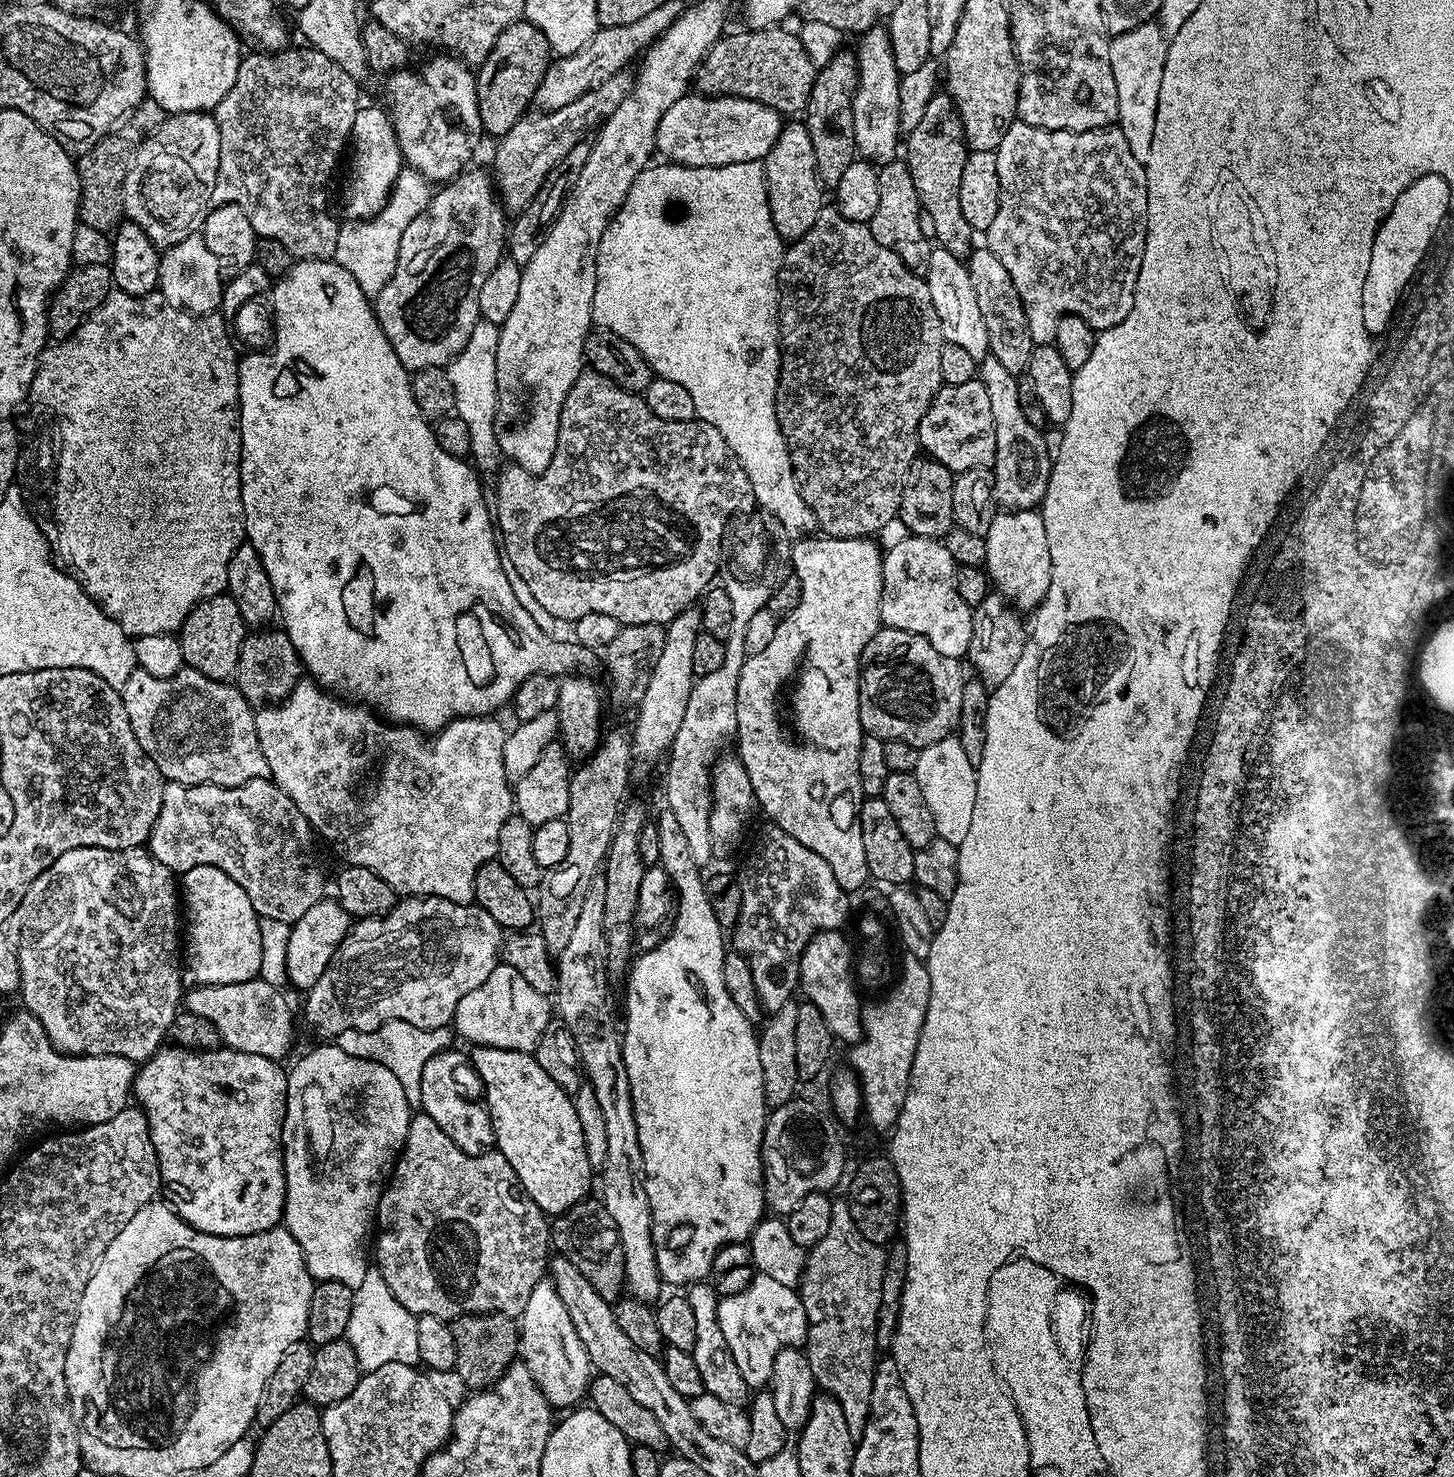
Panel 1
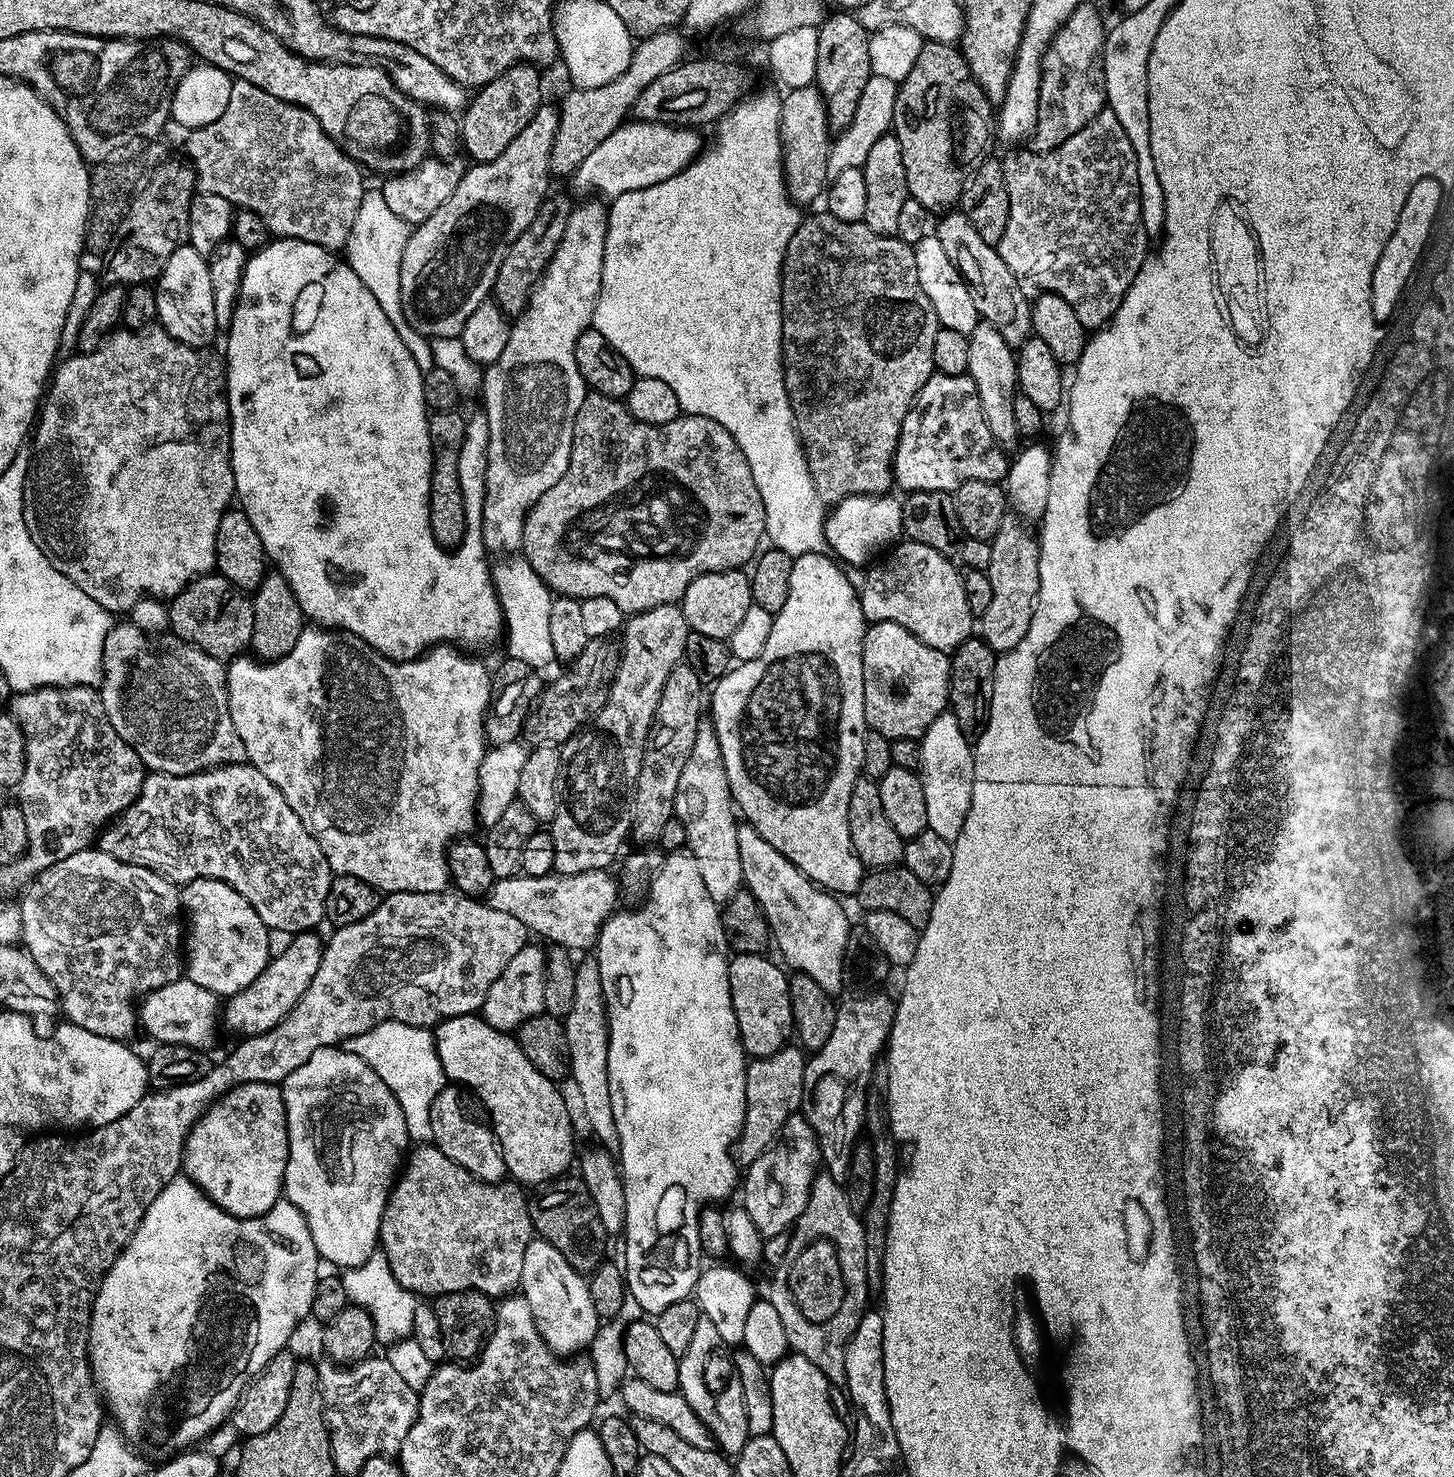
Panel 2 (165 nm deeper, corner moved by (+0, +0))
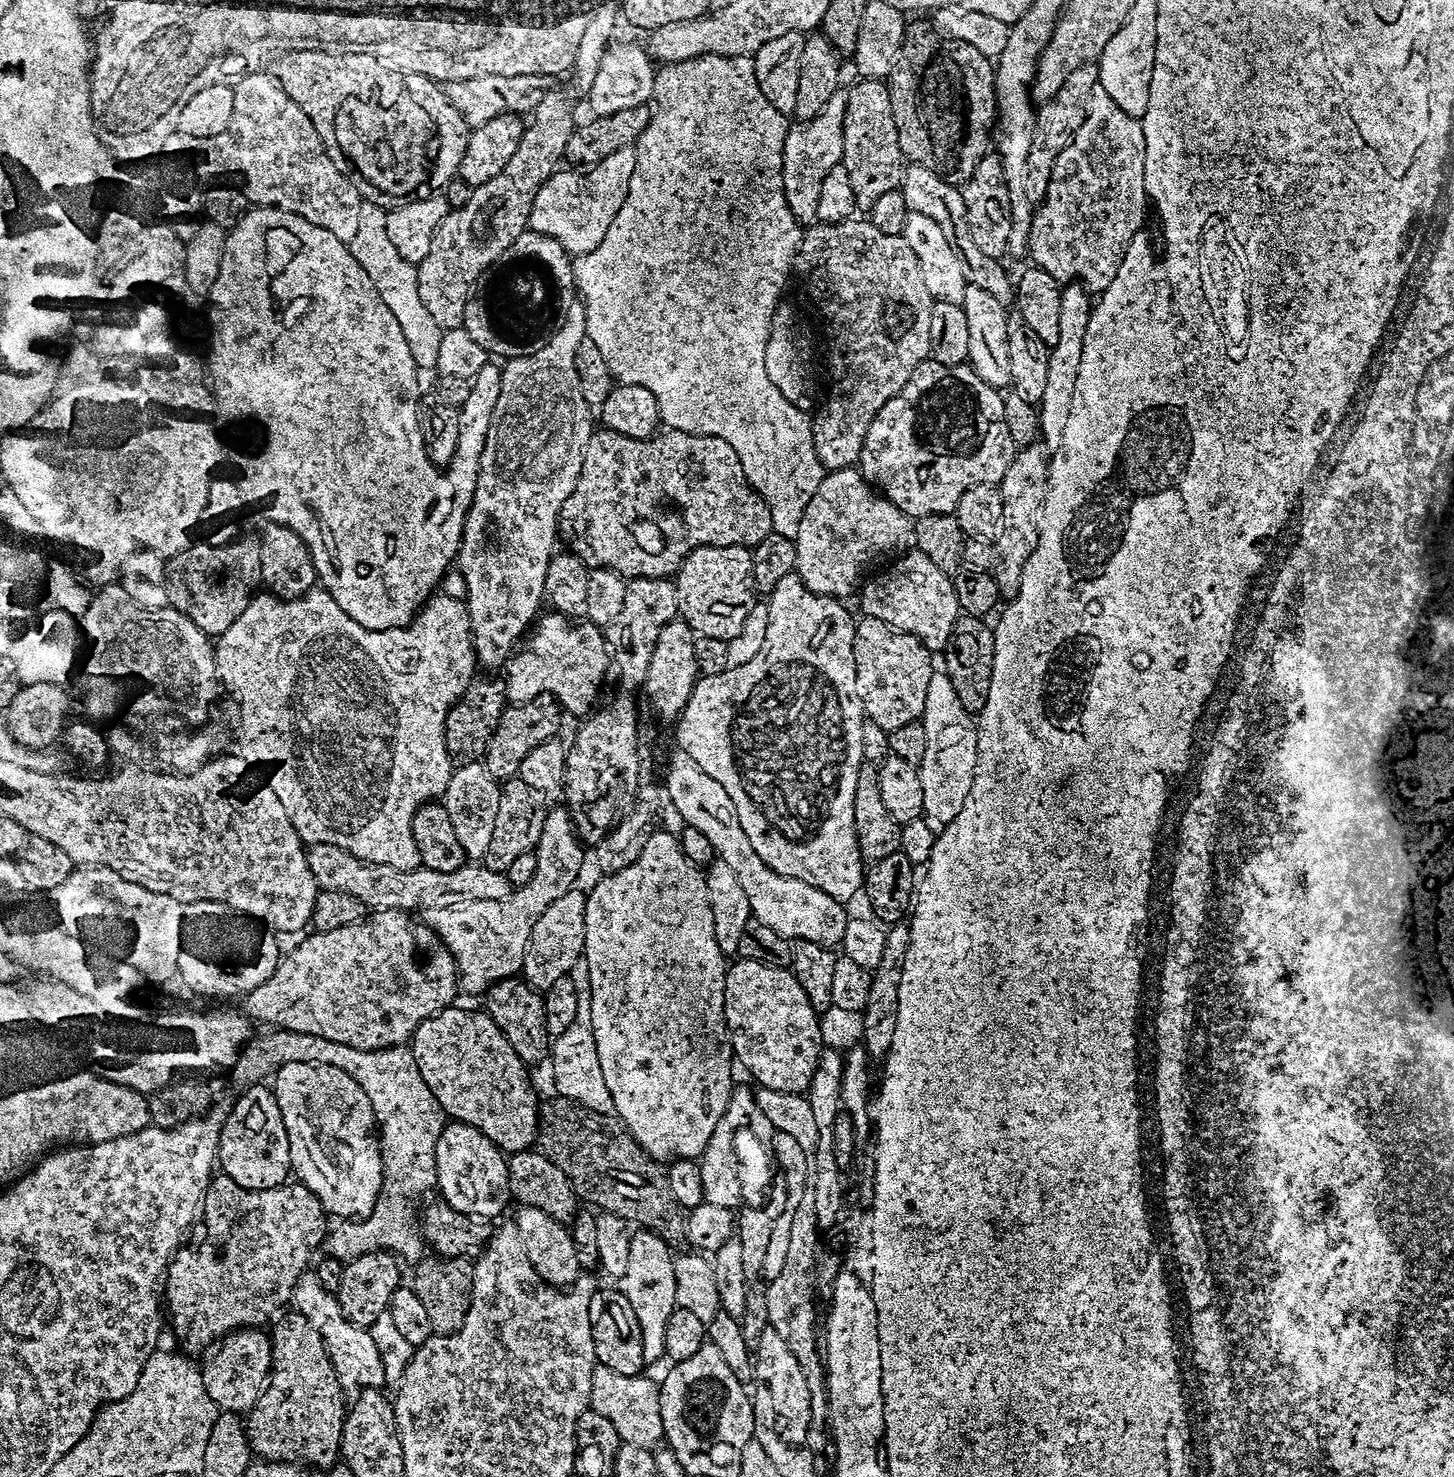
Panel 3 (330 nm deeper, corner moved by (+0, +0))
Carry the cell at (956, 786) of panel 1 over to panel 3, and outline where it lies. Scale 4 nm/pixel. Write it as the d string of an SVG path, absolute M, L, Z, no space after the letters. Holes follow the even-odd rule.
M933 671L930 690L926 690L922 721L926 728L926 754L919 770L922 778L924 816L929 821L943 826L958 818L962 806L966 806L966 798L974 782L977 741L977 721L973 713L968 712L966 706L962 706L954 690L954 682L950 682L947 671Z

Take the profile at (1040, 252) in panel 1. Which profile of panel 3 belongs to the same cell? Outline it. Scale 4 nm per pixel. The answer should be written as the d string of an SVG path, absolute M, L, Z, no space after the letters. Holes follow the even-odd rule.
M1096 87L1086 118L1072 141L1058 154L1046 194L1032 216L1028 242L1031 263L1046 270L1046 274L1055 280L1079 282L1092 294L1104 292L1106 286L1114 282L1126 250L1141 235L1144 211L1150 208L1148 192L1144 188L1145 170L1143 123L1137 117L1126 114L1126 110L1114 103L1106 90Z

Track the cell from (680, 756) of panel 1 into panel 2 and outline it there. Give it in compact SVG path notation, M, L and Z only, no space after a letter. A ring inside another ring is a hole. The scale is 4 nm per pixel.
M701 719L698 726L698 738L694 738L694 746L690 750L690 758L686 758L682 778L678 778L674 806L675 819L686 826L686 848L698 862L702 883L717 906L723 906L734 898L736 892L741 891L744 875L742 854L738 854L738 812L726 782L726 766L722 762L722 750L718 746L711 719Z

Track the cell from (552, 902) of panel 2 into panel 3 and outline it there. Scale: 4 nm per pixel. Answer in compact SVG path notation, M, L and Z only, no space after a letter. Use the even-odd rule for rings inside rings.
M337 844L315 845L308 852L308 865L319 889L352 895L363 907L373 911L392 908L413 910L414 907L424 912L430 909L450 909L472 901L502 901L512 892L505 873L494 872L476 864L465 864L448 873L431 871L423 866L398 871L397 868L381 864L367 864Z

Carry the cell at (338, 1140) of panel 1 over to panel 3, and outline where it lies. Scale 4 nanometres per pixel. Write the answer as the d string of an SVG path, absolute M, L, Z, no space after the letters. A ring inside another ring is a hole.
M300 1062L298 1064L287 1064L279 1068L274 1074L274 1091L276 1093L276 1101L278 1102L278 1110L282 1110L282 1122L286 1126L286 1134L290 1142L290 1162L292 1163L292 1172L295 1179L299 1183L306 1186L306 1190L310 1190L310 1194L314 1194L314 1198L318 1198L318 1202L322 1202L325 1213L329 1217L335 1218L363 1218L370 1214L370 1210L374 1210L374 1202L378 1202L378 1194L382 1190L382 1178L384 1171L382 1170L382 1154L380 1153L380 1142L378 1139L378 1129L376 1126L376 1115L370 1106L370 1098L366 1098L366 1094L358 1086L358 1082L351 1080L345 1072L340 1072L337 1068L331 1068L325 1064L313 1064L311 1062Z

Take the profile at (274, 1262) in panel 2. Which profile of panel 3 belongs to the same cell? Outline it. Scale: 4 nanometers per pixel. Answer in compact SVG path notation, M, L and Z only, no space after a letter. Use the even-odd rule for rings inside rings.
M223 1174L213 1175L209 1183L202 1201L202 1220L203 1216L204 1228L209 1238L220 1247L220 1256L216 1252L181 1250L173 1256L162 1284L166 1316L172 1319L176 1340L185 1348L185 1353L203 1353L209 1345L230 1332L267 1325L291 1301L298 1278L309 1271L313 1263L312 1251L323 1245L330 1228L322 1202L318 1202L304 1184L285 1182L278 1188L249 1190Z

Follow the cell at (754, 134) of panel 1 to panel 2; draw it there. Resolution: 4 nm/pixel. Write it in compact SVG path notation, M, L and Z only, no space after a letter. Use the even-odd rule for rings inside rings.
M645 120L627 121L597 146L574 171L570 182L584 194L600 194L616 199L630 190L654 186L674 178L696 161L702 151L695 127L659 124Z

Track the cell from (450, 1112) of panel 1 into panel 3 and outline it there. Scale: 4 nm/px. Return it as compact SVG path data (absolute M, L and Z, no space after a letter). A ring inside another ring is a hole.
M459 1122L445 1123L436 1147L439 1199L463 1216L479 1218L484 1222L489 1222L495 1216L503 1217L504 1207L512 1200L508 1159L497 1144L490 1142L490 1138L486 1138L486 1134L474 1126Z

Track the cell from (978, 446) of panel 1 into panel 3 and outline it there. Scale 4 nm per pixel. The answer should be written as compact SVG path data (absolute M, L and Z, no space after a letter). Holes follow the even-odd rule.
M929 358L920 363L914 374L910 374L910 382L906 382L906 386L902 386L886 406L882 406L870 424L860 451L858 471L879 489L885 500L910 518L929 518L955 513L958 498L962 498L970 486L999 485L1010 462L1016 459L1017 451L1006 426L1004 396L982 382L967 363L955 364L951 368Z

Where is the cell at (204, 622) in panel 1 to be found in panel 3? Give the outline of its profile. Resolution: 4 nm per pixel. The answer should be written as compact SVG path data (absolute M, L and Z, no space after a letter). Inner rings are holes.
M255 535L233 538L226 544L193 542L186 550L167 557L166 594L170 607L186 614L198 630L218 638L246 610L254 593L261 587L262 562L258 558L260 541Z

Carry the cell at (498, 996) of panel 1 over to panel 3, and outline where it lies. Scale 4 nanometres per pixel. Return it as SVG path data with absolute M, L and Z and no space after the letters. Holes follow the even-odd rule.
M579 887L573 888L562 898L558 898L550 906L546 906L546 914L534 922L532 937L524 955L522 979L524 983L537 990L554 986L558 978L569 975L573 966L582 959L584 939L586 938L586 896Z

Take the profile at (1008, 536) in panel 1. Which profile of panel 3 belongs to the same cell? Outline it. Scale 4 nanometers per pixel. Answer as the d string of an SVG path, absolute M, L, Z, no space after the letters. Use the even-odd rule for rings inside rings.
M1068 282L1060 289L1062 307L1059 316L1058 342L1050 345L1050 367L1046 377L1046 390L1038 405L1040 414L1040 436L1045 448L1059 449L1066 418L1070 418L1070 406L1074 403L1074 386L1078 382L1078 365L1082 362L1082 342L1086 342L1086 326L1090 326L1090 318L1094 307L1093 297L1087 288L1079 282Z

